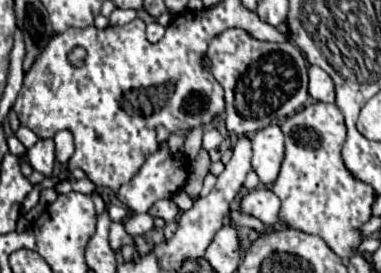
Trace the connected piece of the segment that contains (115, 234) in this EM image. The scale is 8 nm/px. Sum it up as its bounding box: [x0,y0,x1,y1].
[110,222,135,250]

